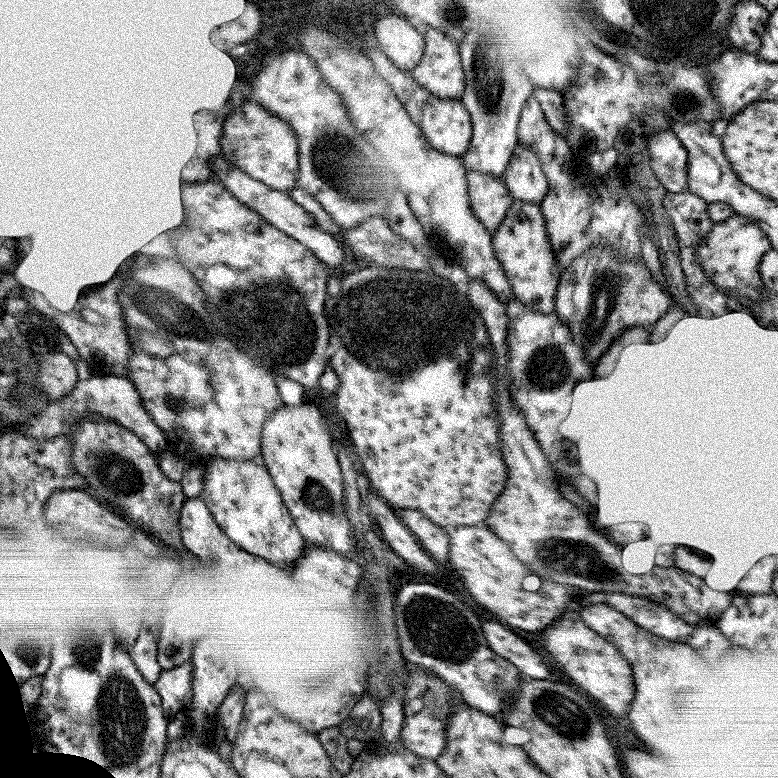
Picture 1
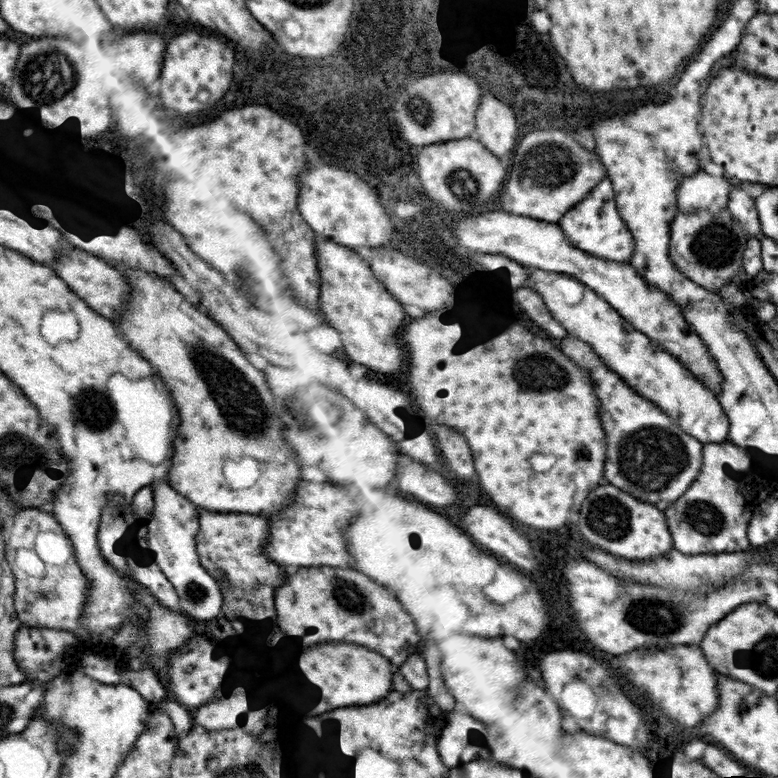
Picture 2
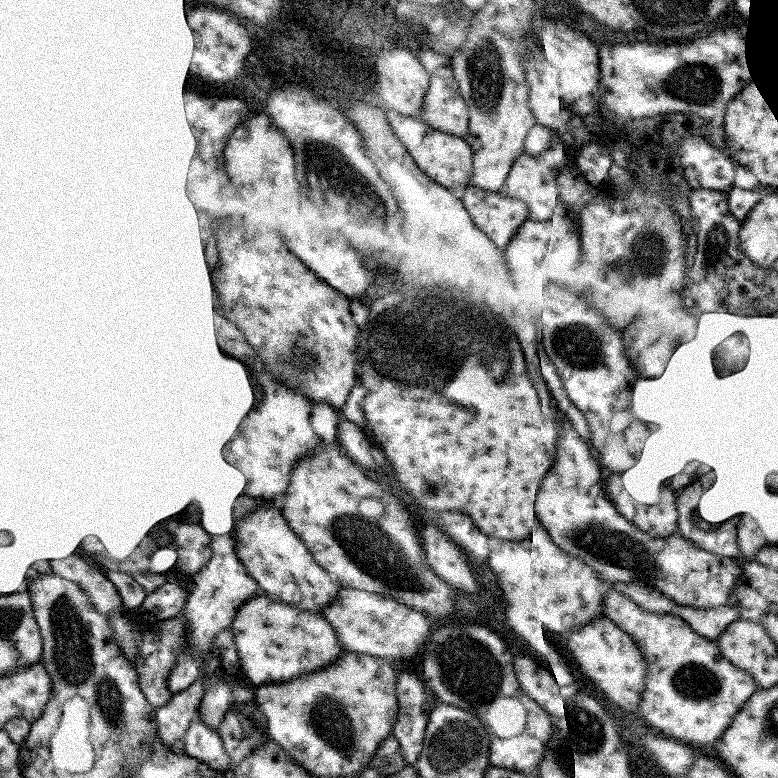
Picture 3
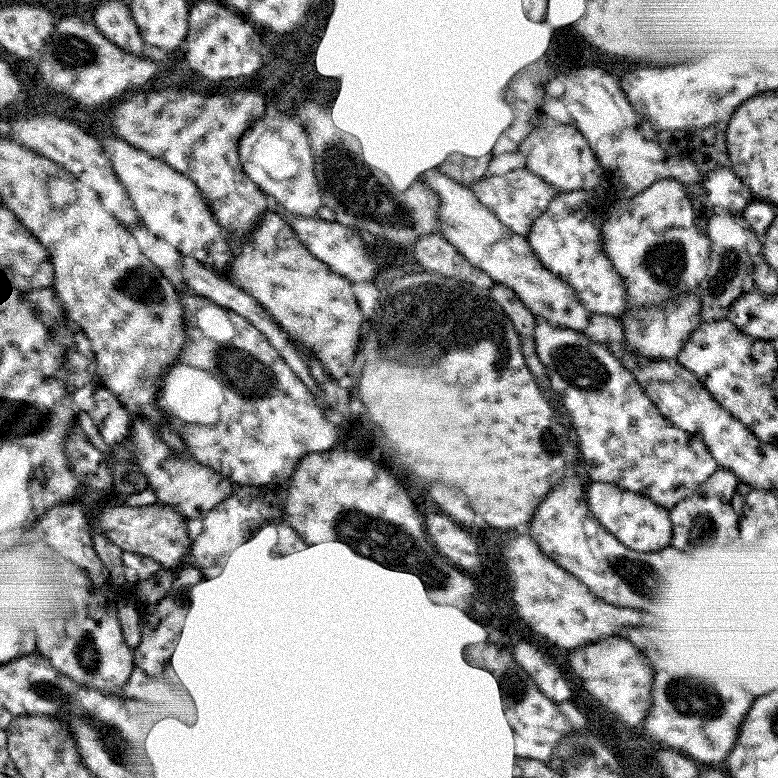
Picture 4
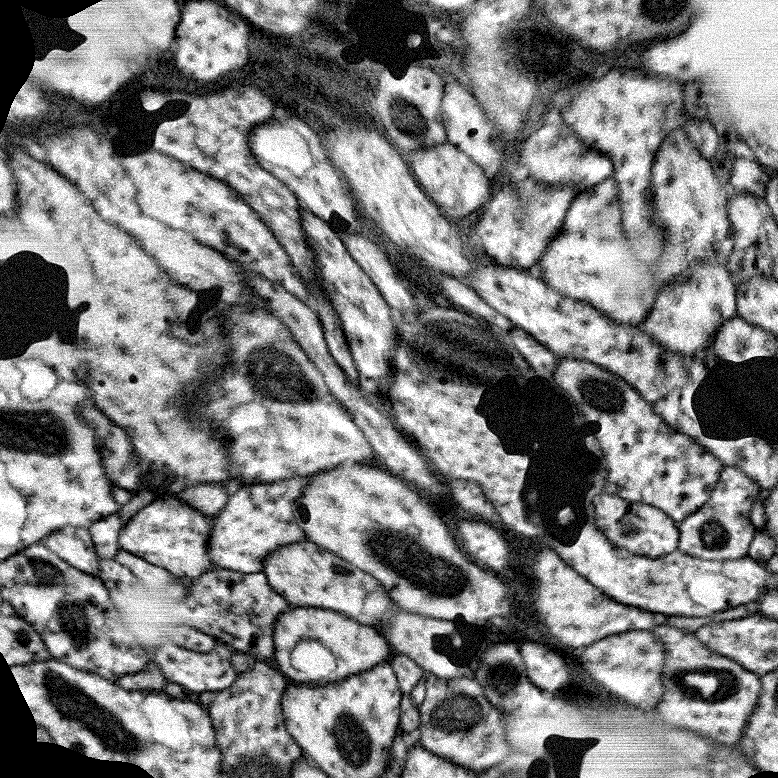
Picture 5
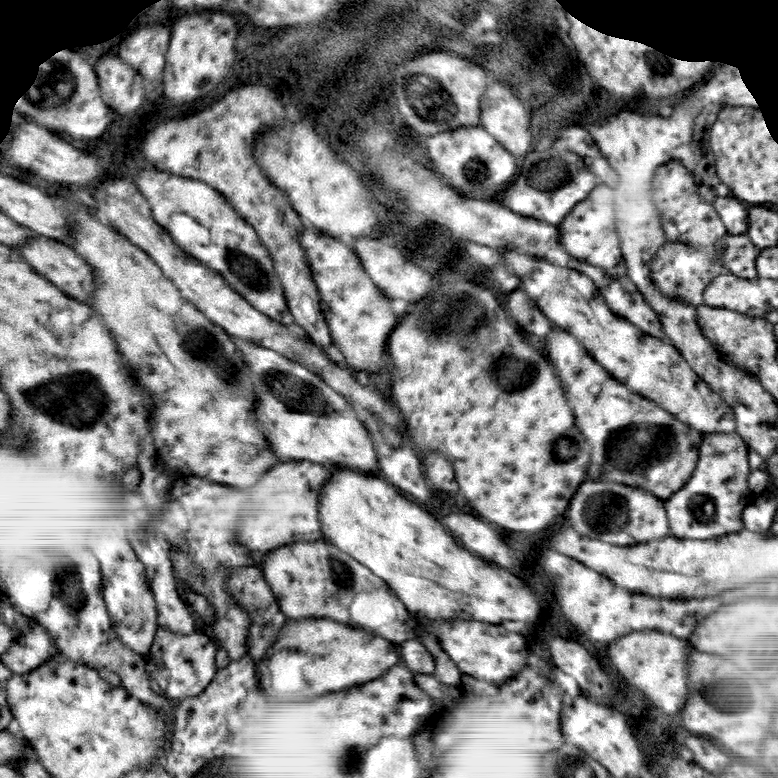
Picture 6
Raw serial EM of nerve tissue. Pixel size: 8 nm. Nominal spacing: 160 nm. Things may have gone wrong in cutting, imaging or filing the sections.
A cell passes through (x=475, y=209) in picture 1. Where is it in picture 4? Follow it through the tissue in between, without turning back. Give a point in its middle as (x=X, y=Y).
(x=516, y=198)

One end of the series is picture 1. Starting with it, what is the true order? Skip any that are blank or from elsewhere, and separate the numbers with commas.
1, 3, 4, 5, 6, 2

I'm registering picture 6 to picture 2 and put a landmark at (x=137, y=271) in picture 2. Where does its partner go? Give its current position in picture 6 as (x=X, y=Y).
(x=134, y=269)

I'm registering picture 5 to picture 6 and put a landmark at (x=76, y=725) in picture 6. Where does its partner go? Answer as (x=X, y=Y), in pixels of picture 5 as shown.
(x=86, y=723)

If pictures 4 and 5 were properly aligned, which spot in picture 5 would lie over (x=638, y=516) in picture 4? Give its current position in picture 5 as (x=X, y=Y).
(x=648, y=522)

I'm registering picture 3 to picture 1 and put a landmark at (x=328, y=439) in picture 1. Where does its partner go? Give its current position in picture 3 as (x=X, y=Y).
(x=351, y=459)

